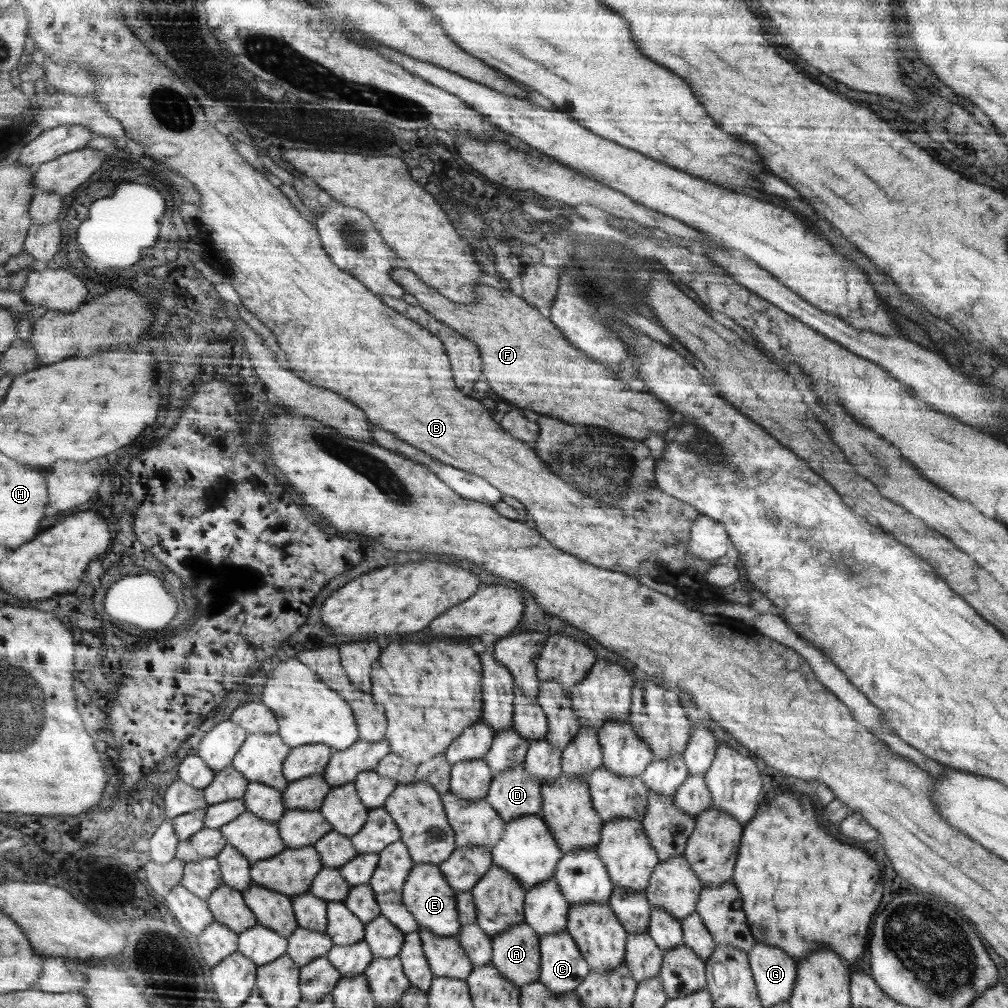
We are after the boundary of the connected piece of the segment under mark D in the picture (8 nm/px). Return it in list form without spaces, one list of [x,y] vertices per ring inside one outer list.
[[[524,762],[493,776],[485,798],[506,826],[515,819],[544,813],[543,788],[538,778],[526,772]]]

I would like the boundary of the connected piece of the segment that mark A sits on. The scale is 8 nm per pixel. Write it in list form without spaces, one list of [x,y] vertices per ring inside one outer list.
[[[522,922],[504,930],[491,939],[491,945],[491,964],[518,989],[538,980],[541,950],[538,950],[538,936],[530,924]]]

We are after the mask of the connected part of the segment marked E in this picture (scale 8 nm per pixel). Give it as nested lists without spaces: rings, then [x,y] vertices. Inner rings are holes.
[[[418,864],[412,868],[408,878],[404,881],[402,902],[408,908],[408,912],[417,919],[418,926],[430,930],[436,936],[458,936],[461,932],[456,912],[457,893],[450,888],[446,878],[442,876],[439,865]]]

